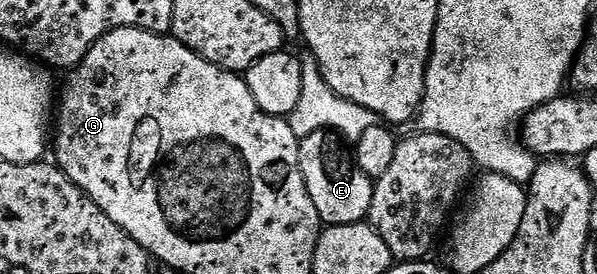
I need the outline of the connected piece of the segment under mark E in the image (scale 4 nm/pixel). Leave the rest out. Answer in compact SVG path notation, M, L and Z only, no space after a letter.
M318 130L308 138L302 139L299 143L299 163L301 172L305 176L305 188L309 188L313 208L317 208L320 223L324 227L362 223L370 215L375 182L369 176L365 176L365 172L361 172L348 143L334 130Z

